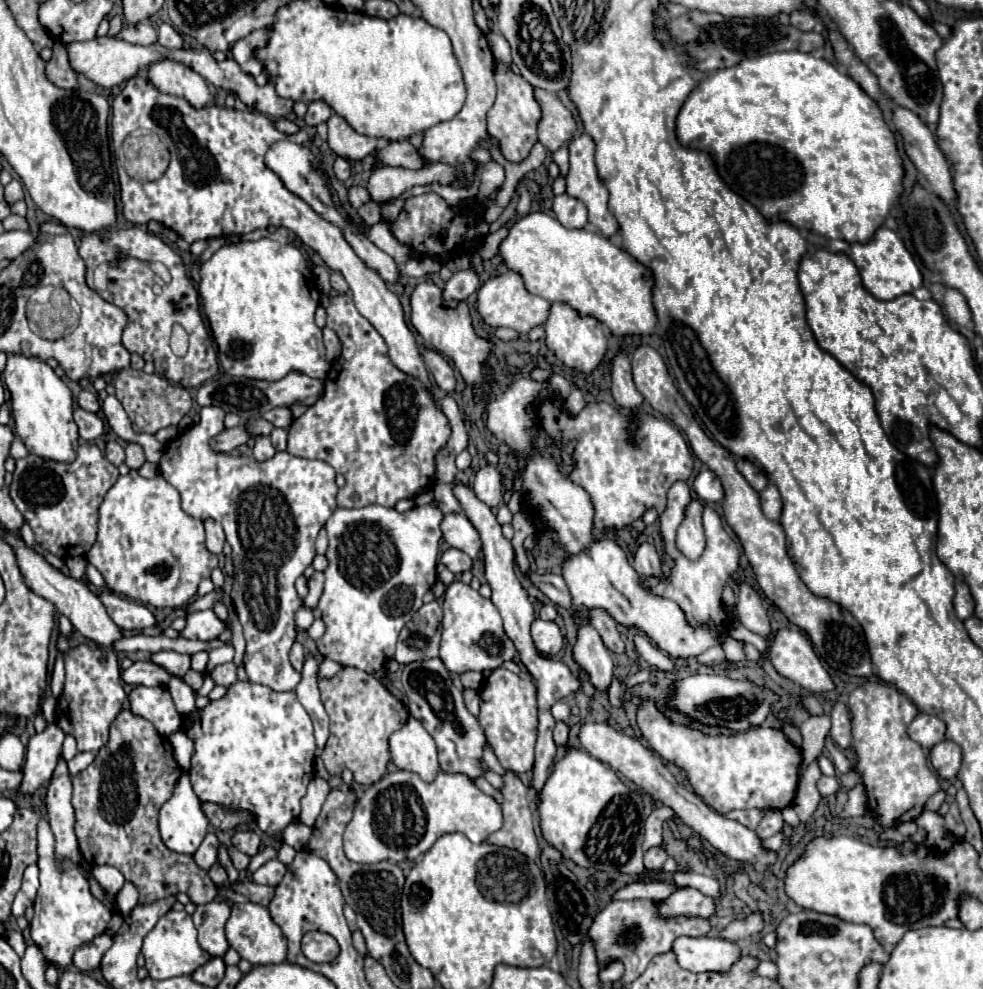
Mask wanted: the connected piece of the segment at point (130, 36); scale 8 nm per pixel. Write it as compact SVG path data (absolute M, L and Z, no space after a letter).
M144 21L144 23L134 25L134 27L124 25L118 37L128 41L128 43L134 43L134 45L150 45L150 43L158 41L158 33L150 21Z

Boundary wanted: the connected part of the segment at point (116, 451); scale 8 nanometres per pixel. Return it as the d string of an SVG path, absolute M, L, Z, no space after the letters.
M108 441L106 443L106 459L116 467L122 465L124 463L124 449L116 441Z

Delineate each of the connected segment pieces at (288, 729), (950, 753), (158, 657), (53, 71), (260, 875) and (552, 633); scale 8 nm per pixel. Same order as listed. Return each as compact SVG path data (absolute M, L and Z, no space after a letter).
M238 681L228 687L226 697L218 701L210 701L200 713L190 715L192 729L188 729L188 737L196 745L196 753L192 757L190 781L194 793L200 801L220 803L230 809L246 809L256 815L256 823L262 831L276 837L288 823L296 821L300 815L300 799L306 795L306 785L314 777L314 733L312 721L294 691L276 693L264 685Z
M940 741L938 745L932 747L930 763L942 779L954 779L962 763L962 751L952 741Z
M156 651L150 655L150 661L176 677L182 677L190 669L190 655L180 655L176 651Z
M56 43L52 49L54 49L52 59L46 63L46 77L56 87L62 87L62 89L74 89L74 87L78 87L76 73L70 67L70 61L68 61L68 55L66 55L64 47L60 43Z
M270 859L254 873L254 881L260 885L276 887L280 883L280 879L284 877L284 873L286 873L286 865L280 863L278 859Z
M534 619L532 641L534 641L536 649L548 657L554 657L564 645L564 637L560 633L560 627L554 621L544 621L544 619Z

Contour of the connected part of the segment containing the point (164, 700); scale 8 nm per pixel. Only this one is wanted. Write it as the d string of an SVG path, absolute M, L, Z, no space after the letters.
M136 685L130 691L130 709L132 713L148 719L162 737L182 729L182 715L176 711L166 687Z

